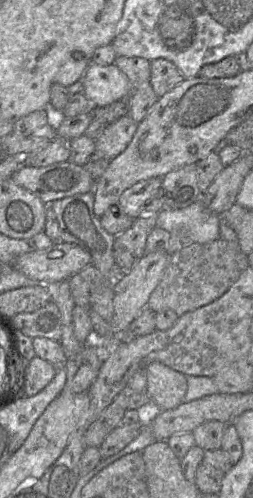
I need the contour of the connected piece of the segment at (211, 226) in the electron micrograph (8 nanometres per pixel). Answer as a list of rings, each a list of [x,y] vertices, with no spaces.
[[[200,198],[185,208],[163,208],[157,213],[156,226],[178,237],[183,245],[204,244],[220,238],[220,221]]]

